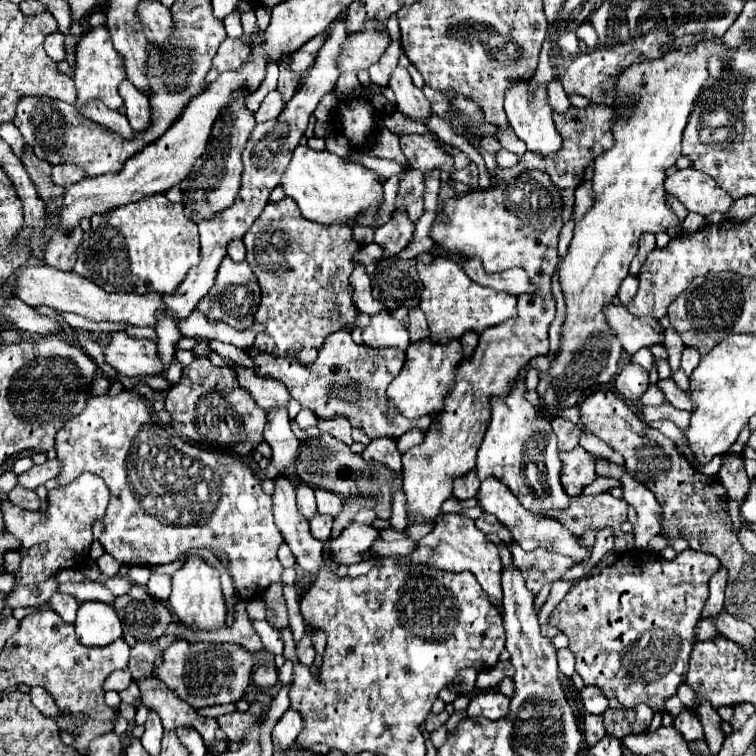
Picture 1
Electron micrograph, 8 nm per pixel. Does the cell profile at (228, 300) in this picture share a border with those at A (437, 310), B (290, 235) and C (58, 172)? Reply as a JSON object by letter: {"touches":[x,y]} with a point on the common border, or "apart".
{"A":"apart","B":{"touches":[258,284]},"C":"apart"}

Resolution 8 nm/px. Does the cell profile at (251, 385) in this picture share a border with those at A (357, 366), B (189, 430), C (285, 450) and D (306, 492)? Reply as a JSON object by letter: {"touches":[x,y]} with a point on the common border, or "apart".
{"A":{"touches":[274,378]},"B":{"touches":[246,389]},"C":{"touches":[276,407]},"D":"apart"}

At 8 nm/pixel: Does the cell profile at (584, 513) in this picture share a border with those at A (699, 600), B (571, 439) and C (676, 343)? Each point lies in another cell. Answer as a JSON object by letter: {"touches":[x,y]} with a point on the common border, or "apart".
{"A":{"touches":[625,550]},"B":"apart","C":"apart"}

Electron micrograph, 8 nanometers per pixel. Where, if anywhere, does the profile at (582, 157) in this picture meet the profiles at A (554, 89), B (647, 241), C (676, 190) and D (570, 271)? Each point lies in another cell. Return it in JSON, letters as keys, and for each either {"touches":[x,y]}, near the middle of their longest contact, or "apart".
{"A":{"touches":[563,112]},"B":"apart","C":"apart","D":{"touches":[611,133]}}

